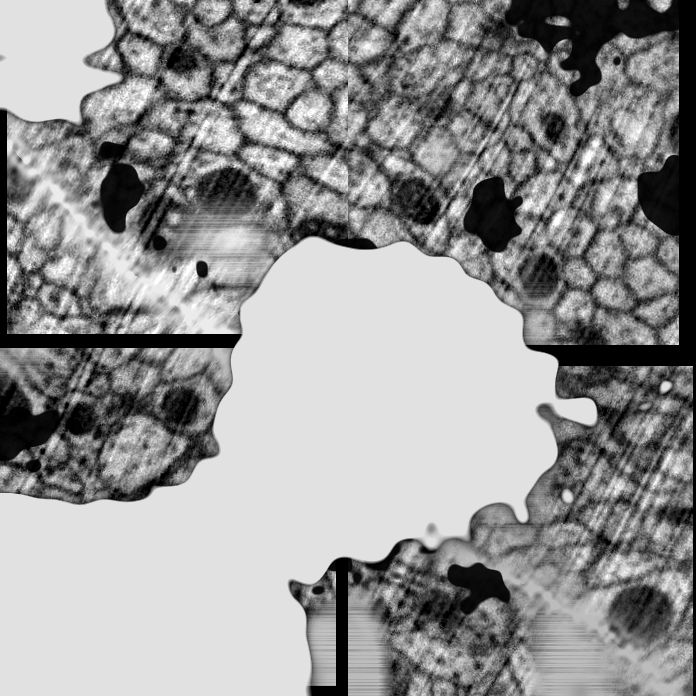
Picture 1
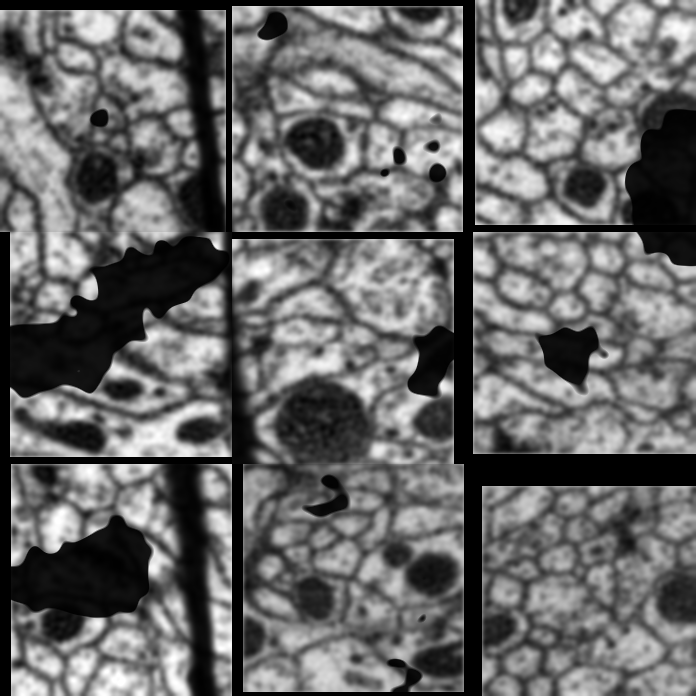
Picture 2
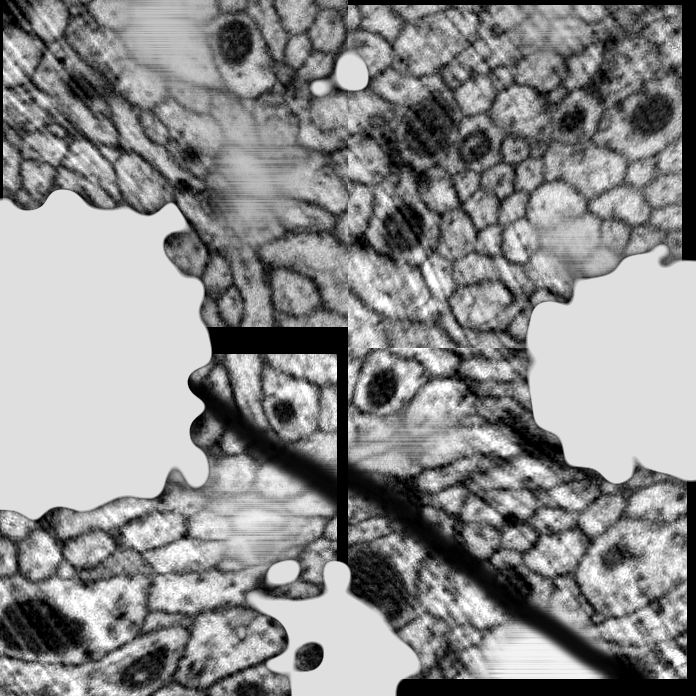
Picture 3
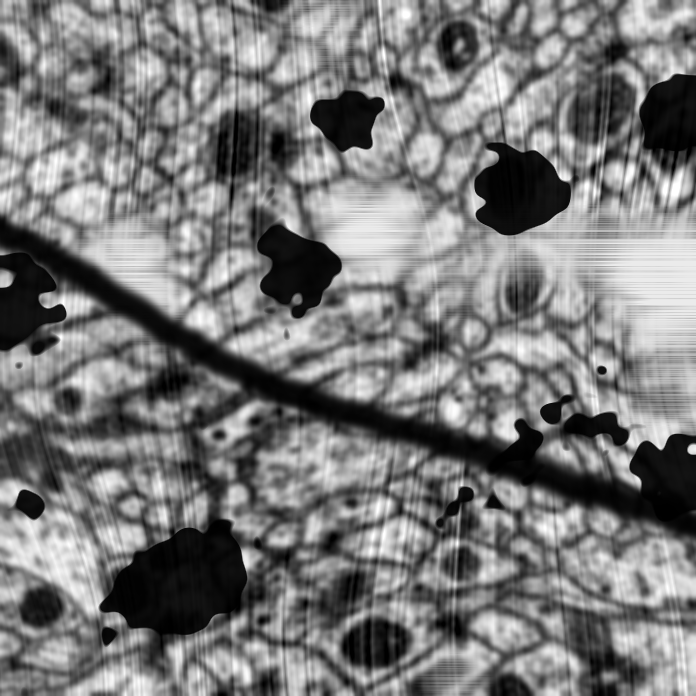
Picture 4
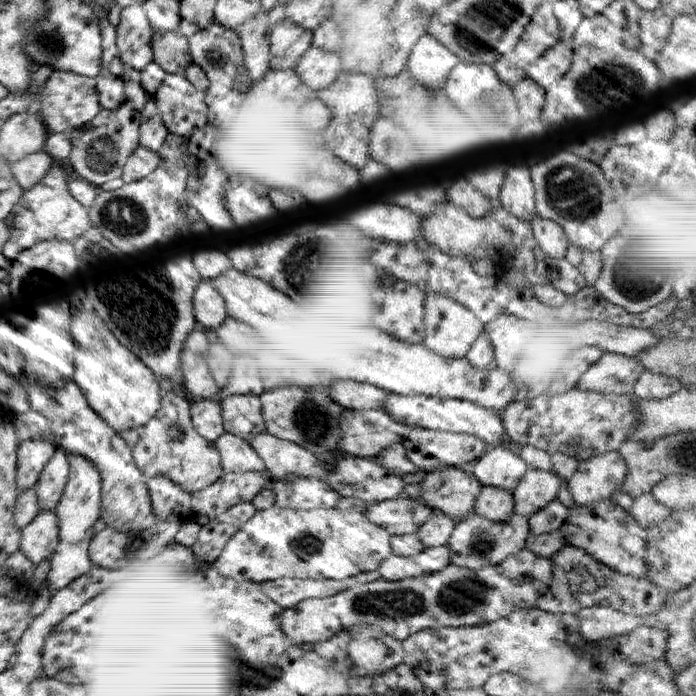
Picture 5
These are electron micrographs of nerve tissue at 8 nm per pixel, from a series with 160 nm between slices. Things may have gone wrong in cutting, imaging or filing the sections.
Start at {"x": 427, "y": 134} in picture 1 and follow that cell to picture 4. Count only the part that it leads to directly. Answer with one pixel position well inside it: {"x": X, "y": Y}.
{"x": 211, "y": 200}

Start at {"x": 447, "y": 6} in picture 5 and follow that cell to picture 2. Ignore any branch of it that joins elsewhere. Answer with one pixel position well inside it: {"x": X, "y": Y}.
{"x": 679, "y": 37}

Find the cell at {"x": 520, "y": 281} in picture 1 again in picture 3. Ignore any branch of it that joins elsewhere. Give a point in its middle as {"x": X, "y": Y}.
{"x": 471, "y": 270}

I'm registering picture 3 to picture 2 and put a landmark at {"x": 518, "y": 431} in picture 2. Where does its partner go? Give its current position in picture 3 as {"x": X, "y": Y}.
{"x": 466, "y": 439}

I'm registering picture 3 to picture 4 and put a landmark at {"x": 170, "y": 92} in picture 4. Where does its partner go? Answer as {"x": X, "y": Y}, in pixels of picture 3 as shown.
{"x": 508, "y": 85}

